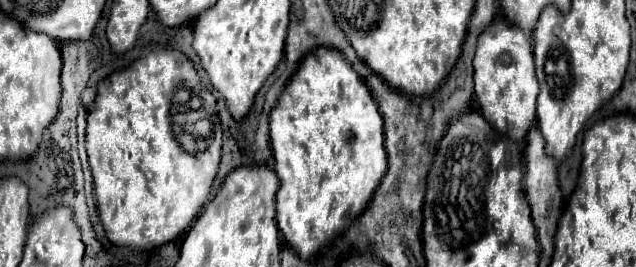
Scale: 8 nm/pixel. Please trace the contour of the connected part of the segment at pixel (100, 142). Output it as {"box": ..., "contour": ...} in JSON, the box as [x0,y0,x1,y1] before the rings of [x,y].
{"box":[87,45,221,251],"contour":[[[149,45],[147,51],[143,53],[143,57],[139,61],[135,61],[129,69],[117,71],[99,83],[97,89],[97,99],[87,115],[89,125],[87,125],[87,153],[89,153],[89,167],[91,167],[91,175],[93,175],[93,185],[95,185],[95,199],[97,199],[97,211],[99,211],[99,219],[105,227],[107,239],[115,245],[125,245],[125,247],[133,247],[139,251],[151,251],[155,247],[161,247],[173,239],[177,239],[181,233],[187,231],[187,227],[195,221],[195,217],[199,215],[203,203],[209,199],[213,181],[217,177],[219,171],[219,161],[221,161],[221,123],[217,117],[217,109],[215,109],[215,97],[211,95],[209,89],[205,89],[197,77],[197,71],[193,67],[193,63],[177,49],[161,49],[157,45]]]}

